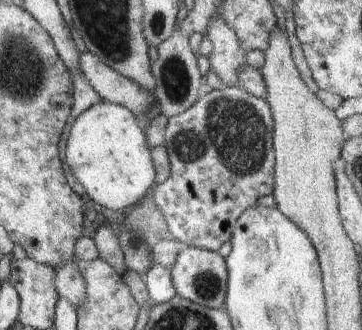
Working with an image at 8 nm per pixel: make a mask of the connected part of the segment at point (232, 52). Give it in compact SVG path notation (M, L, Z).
M212 16L204 36L212 42L212 54L208 57L212 72L218 74L223 87L239 86L236 70L246 63L247 52L238 44L235 30L224 22L222 16Z

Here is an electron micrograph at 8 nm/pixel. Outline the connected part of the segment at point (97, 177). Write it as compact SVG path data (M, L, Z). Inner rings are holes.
M101 100L74 119L66 144L66 160L74 178L85 188L88 199L94 200L98 208L104 206L110 210L122 210L134 206L156 185L151 150L140 119L117 104Z

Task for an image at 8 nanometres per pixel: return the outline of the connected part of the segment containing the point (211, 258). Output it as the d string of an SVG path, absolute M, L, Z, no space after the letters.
M182 246L178 253L178 258L171 268L171 274L174 288L182 298L211 309L224 307L228 272L225 258L222 258L217 251Z

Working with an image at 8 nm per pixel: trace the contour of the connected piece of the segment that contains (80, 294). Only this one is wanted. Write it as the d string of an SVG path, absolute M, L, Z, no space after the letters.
M75 262L62 264L60 268L55 268L54 290L58 292L59 298L64 298L70 302L76 311L86 304L86 282L80 276Z

